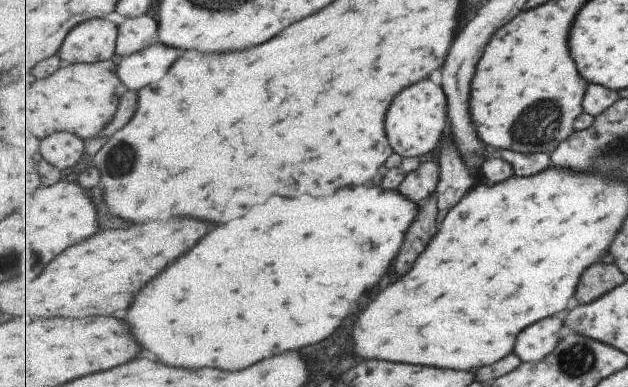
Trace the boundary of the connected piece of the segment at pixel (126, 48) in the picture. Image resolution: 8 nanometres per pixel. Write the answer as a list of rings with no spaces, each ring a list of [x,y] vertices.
[[[151,16],[125,19],[118,26],[117,60],[149,47],[157,30],[157,22]]]

